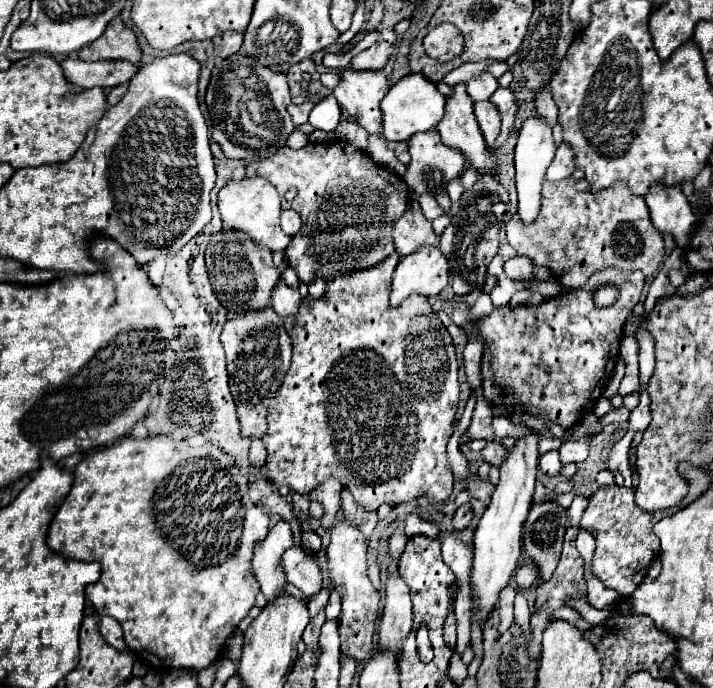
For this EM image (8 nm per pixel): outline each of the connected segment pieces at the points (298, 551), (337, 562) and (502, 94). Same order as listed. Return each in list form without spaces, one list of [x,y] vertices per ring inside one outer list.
[[[291,547],[285,551],[281,565],[285,571],[287,583],[293,583],[295,587],[299,587],[305,595],[305,601],[319,593],[323,585],[323,577],[313,555],[305,553],[301,547]]]
[[[345,519],[331,529],[331,543],[327,547],[327,587],[341,595],[341,617],[339,617],[339,637],[341,653],[363,665],[373,653],[373,633],[379,617],[379,593],[373,589],[367,577],[367,545],[365,537]]]
[[[499,87],[495,93],[493,93],[493,97],[491,97],[491,101],[495,103],[495,107],[499,109],[499,113],[501,113],[501,119],[503,119],[503,123],[501,123],[501,133],[499,133],[499,137],[497,137],[497,141],[495,141],[495,149],[501,145],[501,143],[505,143],[505,139],[509,137],[509,133],[513,131],[513,121],[515,121],[515,99],[513,99],[513,93],[511,93],[511,89],[503,89],[503,87]]]

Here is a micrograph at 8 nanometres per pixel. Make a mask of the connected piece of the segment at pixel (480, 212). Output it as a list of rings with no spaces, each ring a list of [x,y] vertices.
[[[485,177],[463,193],[457,215],[453,215],[449,227],[441,235],[439,249],[449,259],[451,279],[461,279],[471,287],[481,287],[487,275],[487,267],[499,247],[499,229],[509,205],[509,193],[497,183],[497,179]]]

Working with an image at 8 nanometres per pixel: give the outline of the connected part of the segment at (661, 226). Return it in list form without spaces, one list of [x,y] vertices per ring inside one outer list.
[[[657,185],[645,195],[645,201],[657,231],[661,235],[673,237],[675,245],[685,249],[689,245],[697,217],[693,215],[689,201],[681,193],[681,187]]]

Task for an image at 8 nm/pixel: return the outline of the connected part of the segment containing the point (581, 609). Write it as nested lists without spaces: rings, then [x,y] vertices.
[[[569,599],[567,606],[577,610],[582,618],[592,625],[598,625],[607,618],[607,615],[611,615],[611,609],[597,610],[581,600]]]

